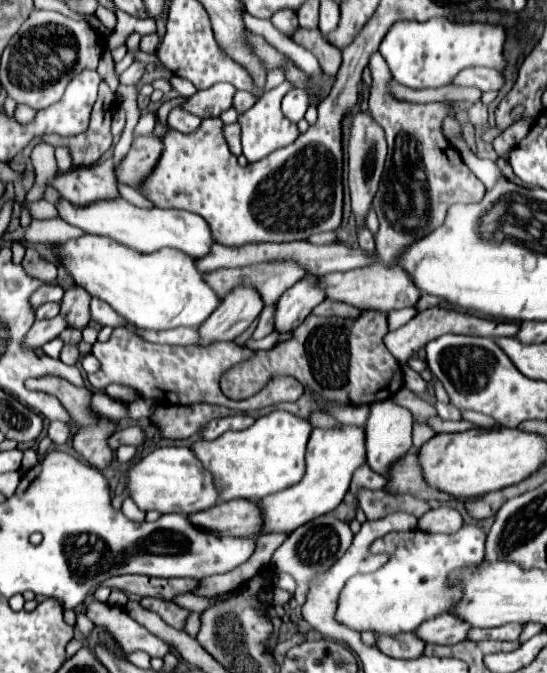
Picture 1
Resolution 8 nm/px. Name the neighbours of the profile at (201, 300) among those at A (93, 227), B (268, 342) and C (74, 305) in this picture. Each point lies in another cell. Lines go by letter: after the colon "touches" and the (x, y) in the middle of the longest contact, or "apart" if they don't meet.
A: touches (142, 251)
B: apart
C: touches (84, 288)

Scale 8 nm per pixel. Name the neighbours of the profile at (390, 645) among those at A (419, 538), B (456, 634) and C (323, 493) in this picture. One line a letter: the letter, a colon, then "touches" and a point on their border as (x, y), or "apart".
A: touches (395, 633)
B: touches (419, 637)
C: apart

